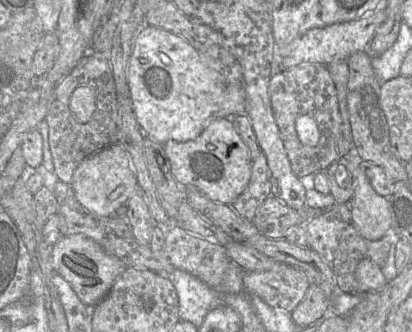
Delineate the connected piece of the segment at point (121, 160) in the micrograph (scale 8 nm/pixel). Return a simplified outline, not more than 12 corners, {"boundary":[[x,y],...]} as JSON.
{"boundary":[[119,143],[76,168],[71,188],[80,205],[118,215],[137,191]]}

